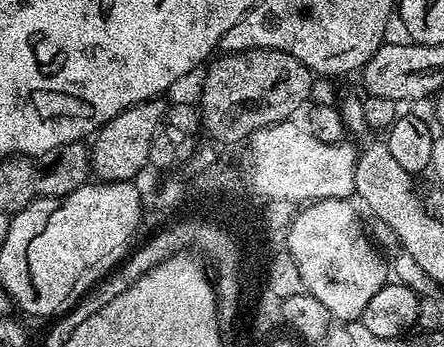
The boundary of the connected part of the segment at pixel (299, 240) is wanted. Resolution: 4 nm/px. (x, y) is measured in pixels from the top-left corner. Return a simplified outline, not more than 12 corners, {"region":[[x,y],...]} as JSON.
{"region":[[348,199],[283,236],[305,291],[356,321],[391,276]]}

